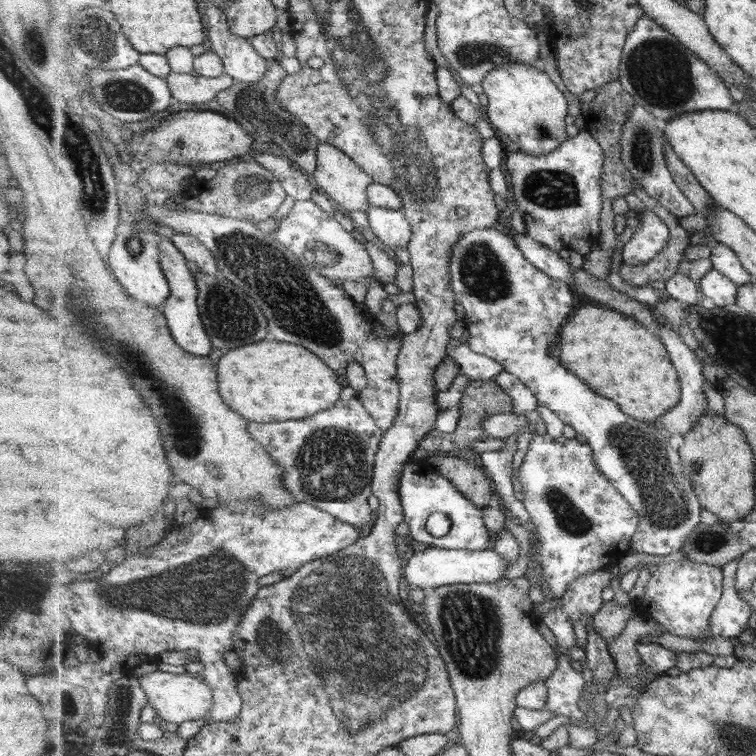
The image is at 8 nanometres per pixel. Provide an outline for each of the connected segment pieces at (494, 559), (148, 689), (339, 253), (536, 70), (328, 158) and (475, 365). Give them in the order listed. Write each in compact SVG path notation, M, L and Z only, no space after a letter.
M417 546L413 556L404 567L409 588L421 588L424 592L450 584L493 584L504 578L510 564L495 550L445 549L441 547Z
M156 670L140 677L143 691L147 693L147 701L157 712L156 720L160 723L174 722L177 725L187 721L201 720L210 713L214 703L213 690L203 677L195 678L192 674L172 674Z
M313 200L295 201L292 211L278 224L273 236L303 260L307 268L331 281L373 282L375 268L366 245L359 244L351 231L347 232L335 216L319 208Z
M509 61L491 71L481 85L488 97L485 115L499 134L506 134L519 146L513 150L545 156L561 148L569 139L565 122L569 116L567 98L543 68Z
M320 141L317 147L317 171L311 174L317 189L339 204L345 213L352 211L369 212L372 205L367 190L374 183L374 178L364 172L362 166L356 164L353 158L347 156L342 149L336 148L333 144Z
M452 338L450 346L447 347L448 358L452 358L460 364L461 374L473 380L494 380L494 378L504 370L499 362L492 358L477 354L467 342L460 342L459 339Z

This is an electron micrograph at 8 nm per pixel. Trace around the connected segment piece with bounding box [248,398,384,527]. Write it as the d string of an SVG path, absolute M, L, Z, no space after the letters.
M357 398L350 401L339 399L333 408L307 419L274 423L250 422L248 428L251 436L254 436L254 439L274 456L278 465L284 468L284 484L292 492L297 503L315 505L355 527L367 526L371 522L373 510L369 508L369 496L374 494L372 478L384 430L379 428L362 401Z

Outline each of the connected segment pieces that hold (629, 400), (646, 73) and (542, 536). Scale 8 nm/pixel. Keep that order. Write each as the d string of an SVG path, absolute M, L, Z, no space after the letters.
M591 301L579 307L563 326L561 350L561 360L567 368L587 380L595 392L615 400L623 412L637 420L656 424L659 416L675 408L682 399L682 381L679 382L679 374L663 342L635 317Z
M648 14L639 20L638 26L627 39L620 66L620 81L636 102L647 107L659 119L660 123L666 123L676 116L691 111L731 111L736 109L737 103L733 100L722 77Z
M535 434L530 440L526 455L518 470L518 480L524 493L522 503L532 516L541 547L538 550L538 575L545 591L552 597L561 597L574 580L605 566L616 565L630 552L630 542L640 525L639 513L622 492L603 474L594 459L594 449L589 443L574 438L551 438L549 434Z

